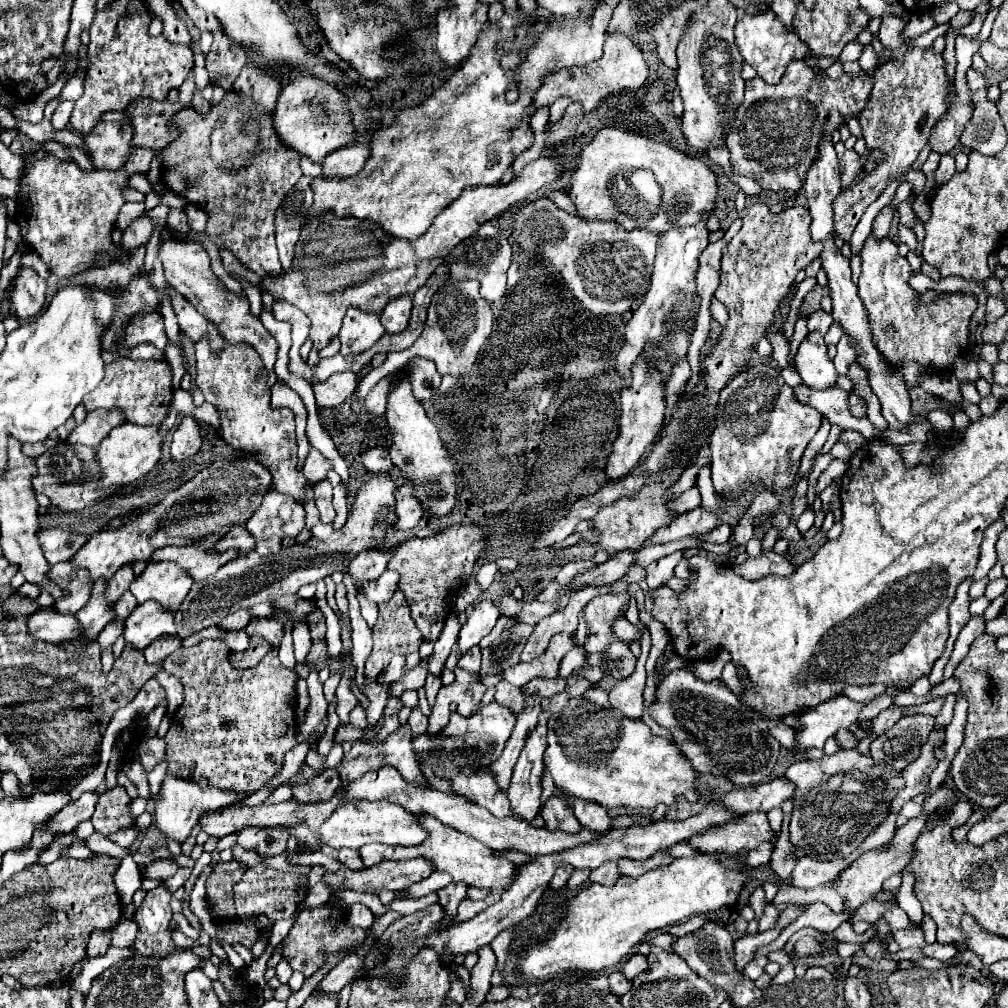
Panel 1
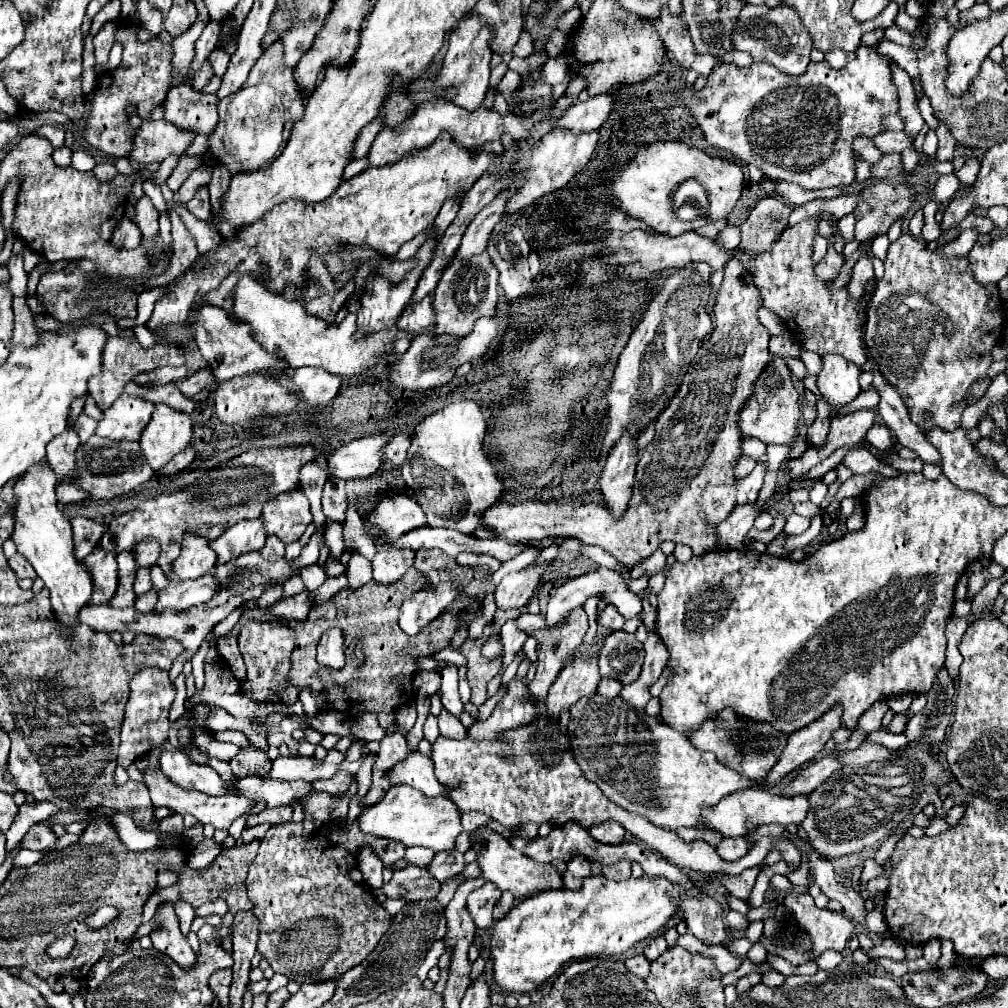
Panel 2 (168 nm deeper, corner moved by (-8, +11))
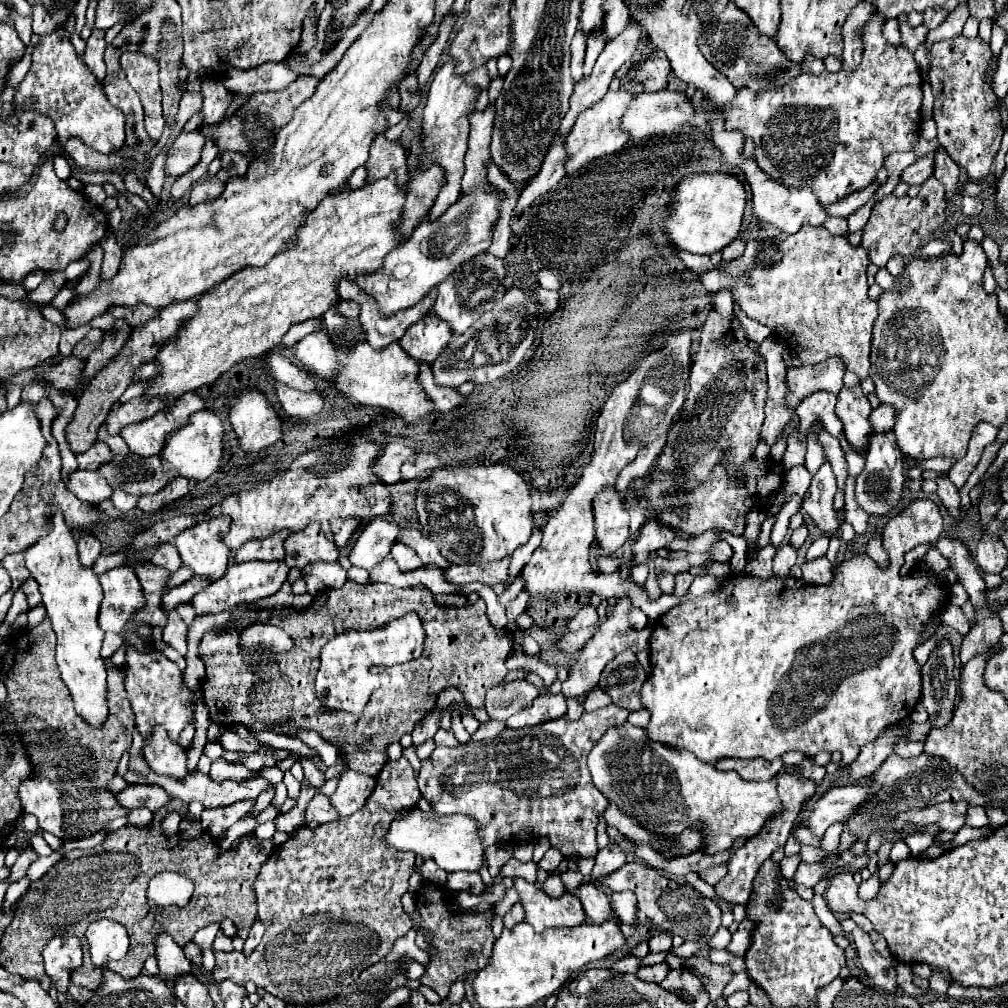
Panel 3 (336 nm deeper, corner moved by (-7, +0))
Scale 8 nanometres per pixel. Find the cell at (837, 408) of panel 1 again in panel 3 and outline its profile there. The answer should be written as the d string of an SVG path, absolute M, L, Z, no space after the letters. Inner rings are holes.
M825 460L815 472L807 494L803 496L803 510L811 516L811 520L827 534L837 532L837 516L833 510L833 496L837 492L837 480L831 470L829 460Z

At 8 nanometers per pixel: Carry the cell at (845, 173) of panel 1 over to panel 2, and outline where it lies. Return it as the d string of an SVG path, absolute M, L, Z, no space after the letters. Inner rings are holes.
M888 153L888 155L884 155L878 165L872 165L872 173L874 173L876 179L886 179L886 177L894 177L894 175L904 173L902 155L900 153Z

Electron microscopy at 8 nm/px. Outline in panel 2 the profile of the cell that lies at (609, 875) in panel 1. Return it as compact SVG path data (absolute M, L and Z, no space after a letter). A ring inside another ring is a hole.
M620 861L608 869L602 869L602 873L604 873L604 877L614 879L614 881L626 881L626 879L630 879L630 863Z

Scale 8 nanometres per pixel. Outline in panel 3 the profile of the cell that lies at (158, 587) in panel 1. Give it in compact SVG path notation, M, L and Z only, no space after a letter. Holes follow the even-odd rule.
M219 516L203 520L175 538L181 562L185 568L193 570L193 576L205 576L209 580L219 580L229 564L229 548L221 544L219 532L227 532L231 518Z

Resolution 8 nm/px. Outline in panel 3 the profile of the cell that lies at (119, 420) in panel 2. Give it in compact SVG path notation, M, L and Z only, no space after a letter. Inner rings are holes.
M187 392L187 396L183 396L183 400L175 404L175 408L165 408L147 420L129 424L127 428L123 428L123 432L119 432L119 436L127 442L133 454L157 456L163 448L165 434L183 426L189 414L203 408L205 408L203 400L195 392Z

